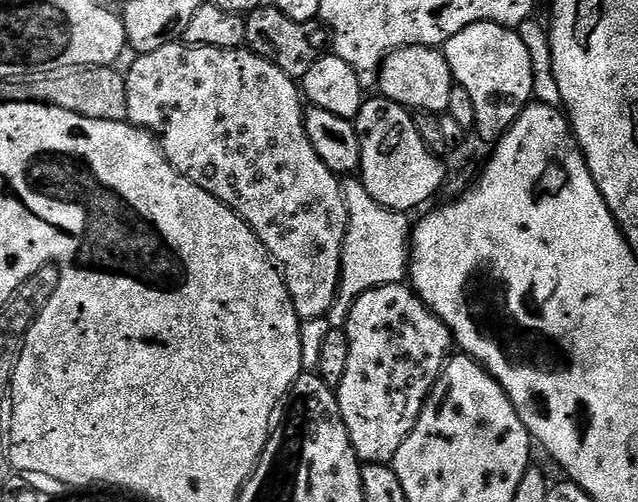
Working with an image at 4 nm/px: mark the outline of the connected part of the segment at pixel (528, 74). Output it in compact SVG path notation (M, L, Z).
M475 22L445 43L442 54L450 65L453 82L466 89L474 104L474 133L488 143L487 145L495 144L512 127L512 122L533 98L533 65L526 43L522 41L520 33L515 28L500 26L496 22Z

